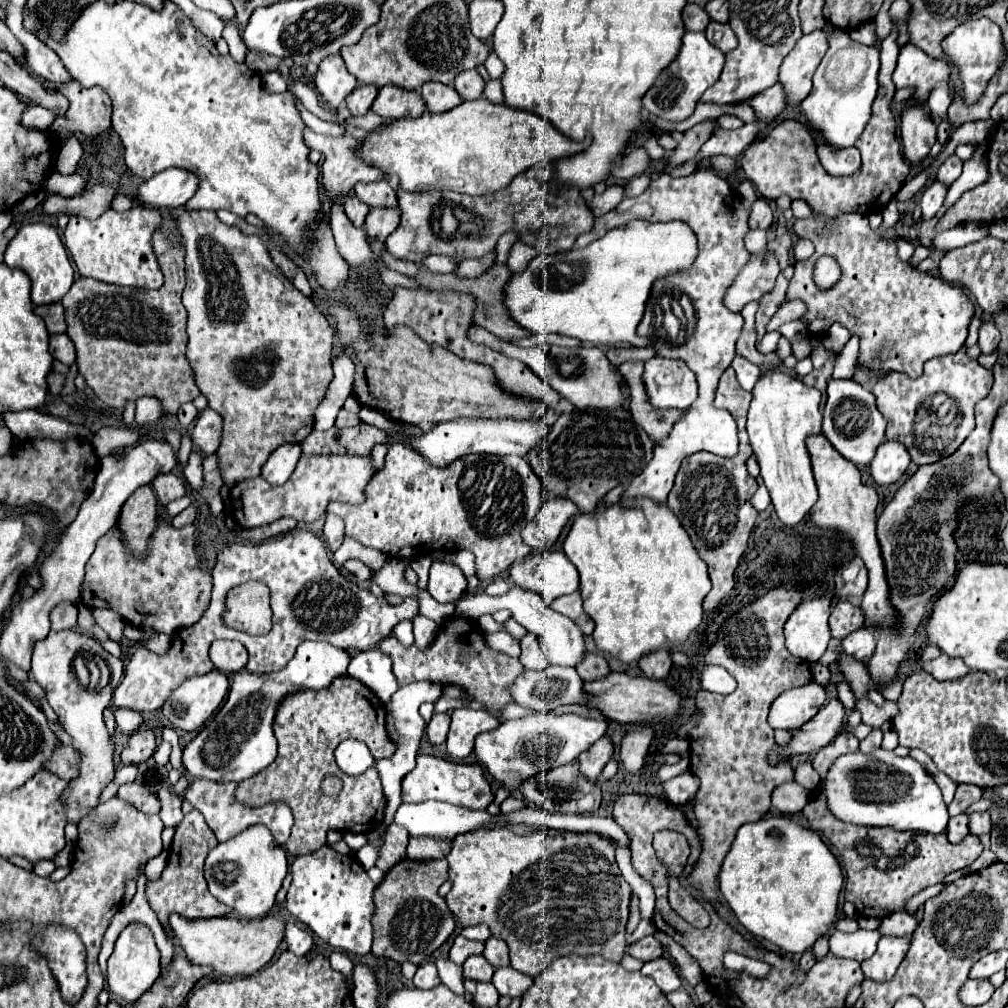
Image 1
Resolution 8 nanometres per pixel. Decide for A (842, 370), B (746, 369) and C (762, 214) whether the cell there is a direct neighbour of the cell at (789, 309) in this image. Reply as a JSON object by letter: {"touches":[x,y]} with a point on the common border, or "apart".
{"A":"apart","B":"apart","C":"apart"}

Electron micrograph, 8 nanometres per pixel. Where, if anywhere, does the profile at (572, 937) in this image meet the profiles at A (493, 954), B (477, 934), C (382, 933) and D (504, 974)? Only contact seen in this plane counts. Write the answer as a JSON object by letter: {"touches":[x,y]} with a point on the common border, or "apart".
{"A":{"touches":[507,946]},"B":{"touches":[480,924]},"C":{"touches":[449,909]},"D":{"touches":[521,972]}}

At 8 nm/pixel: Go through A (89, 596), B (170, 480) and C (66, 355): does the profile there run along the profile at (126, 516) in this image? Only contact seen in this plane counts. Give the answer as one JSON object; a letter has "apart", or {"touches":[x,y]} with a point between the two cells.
{"A":{"touches":[126,544]},"B":{"touches":[155,495]},"C":"apart"}

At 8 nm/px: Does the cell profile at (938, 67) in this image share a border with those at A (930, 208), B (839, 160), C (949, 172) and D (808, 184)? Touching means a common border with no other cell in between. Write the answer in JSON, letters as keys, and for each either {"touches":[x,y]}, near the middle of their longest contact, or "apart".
{"A":"apart","B":"apart","C":"apart","D":{"touches":[893,70]}}

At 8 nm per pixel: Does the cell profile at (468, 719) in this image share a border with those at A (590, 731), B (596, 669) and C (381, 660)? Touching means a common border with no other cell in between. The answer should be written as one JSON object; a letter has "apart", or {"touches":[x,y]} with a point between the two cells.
{"A":{"touches":[484,732]},"B":"apart","C":"apart"}

